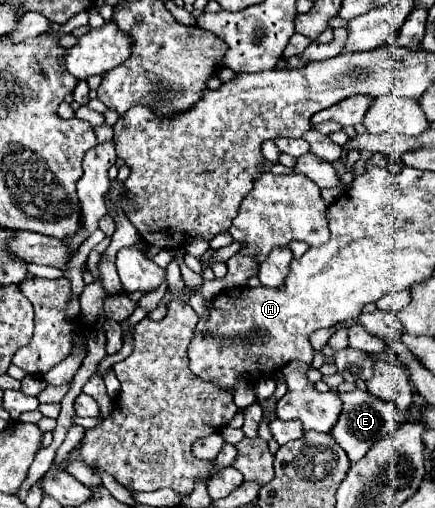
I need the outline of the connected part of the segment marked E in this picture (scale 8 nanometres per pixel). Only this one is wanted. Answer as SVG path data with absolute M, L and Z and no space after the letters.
M355 389L349 393L341 393L341 401L343 401L343 409L339 421L331 429L331 437L341 445L341 449L347 453L351 463L363 459L363 455L371 449L371 445L383 439L383 435L391 435L391 431L395 431L395 427L407 419L407 415L401 413L391 401L373 397L369 391Z

